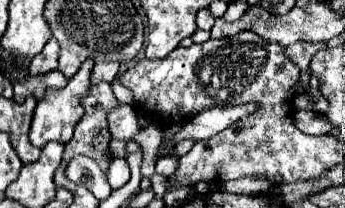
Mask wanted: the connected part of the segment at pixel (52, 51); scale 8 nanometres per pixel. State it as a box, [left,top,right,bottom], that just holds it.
[27,39,59,75]

